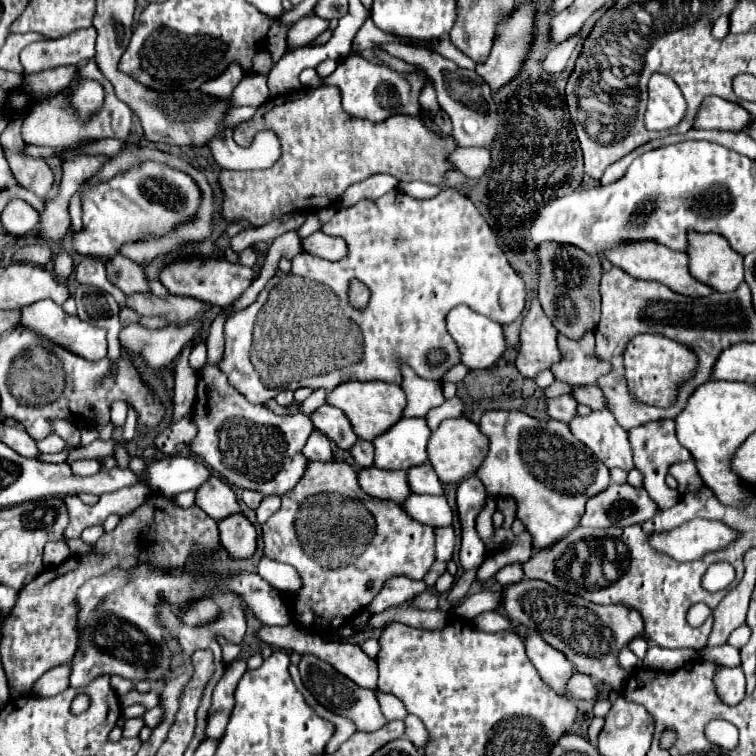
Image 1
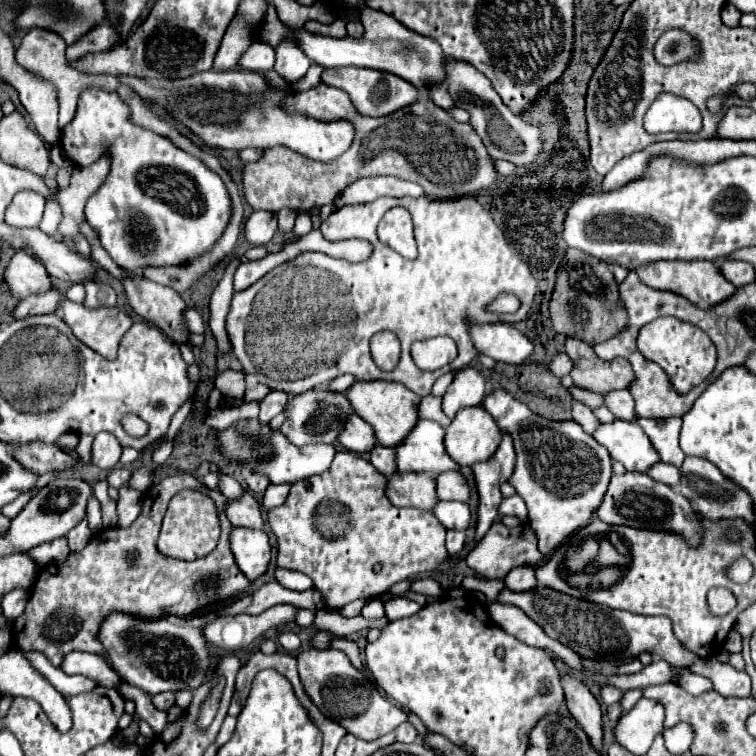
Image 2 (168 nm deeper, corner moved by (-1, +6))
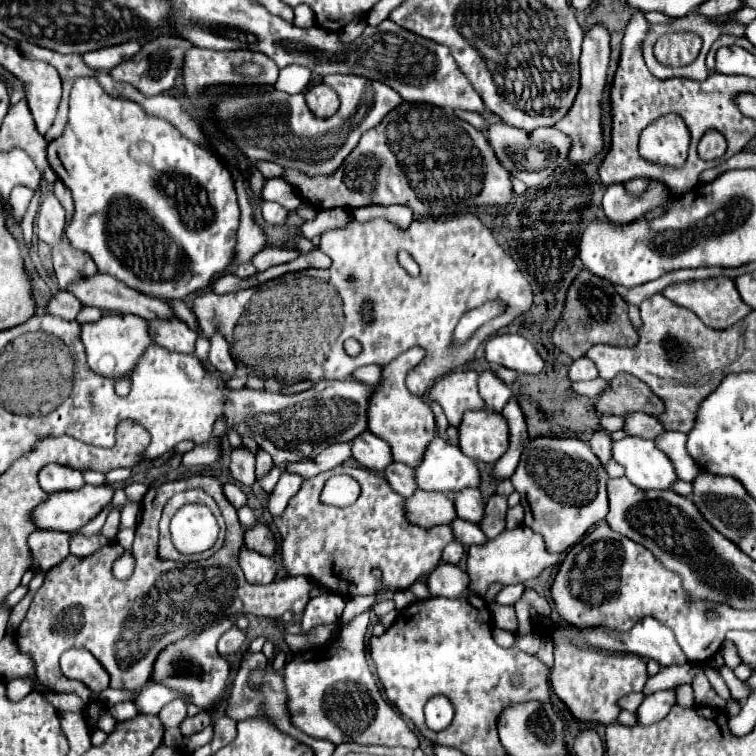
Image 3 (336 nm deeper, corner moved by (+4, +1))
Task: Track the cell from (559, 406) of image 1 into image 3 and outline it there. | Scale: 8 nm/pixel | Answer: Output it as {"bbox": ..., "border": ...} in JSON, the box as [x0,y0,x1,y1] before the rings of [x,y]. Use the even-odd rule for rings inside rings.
{"bbox":[589,431,611,463],"border":[[[593,431],[591,433],[591,439],[589,439],[589,445],[591,445],[593,453],[603,463],[607,463],[611,459],[611,437],[605,431]]]}

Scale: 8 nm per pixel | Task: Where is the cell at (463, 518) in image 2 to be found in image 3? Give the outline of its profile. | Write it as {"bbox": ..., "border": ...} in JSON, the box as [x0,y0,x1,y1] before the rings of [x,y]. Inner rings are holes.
{"bbox":[449,519,485,545],"border":[[[453,519],[451,521],[451,525],[449,525],[451,529],[453,529],[453,539],[455,541],[459,541],[459,543],[463,543],[463,545],[479,545],[479,543],[485,543],[485,535],[483,535],[483,531],[479,529],[479,525],[475,525],[475,523],[471,523],[471,521],[465,521],[465,519]]]}

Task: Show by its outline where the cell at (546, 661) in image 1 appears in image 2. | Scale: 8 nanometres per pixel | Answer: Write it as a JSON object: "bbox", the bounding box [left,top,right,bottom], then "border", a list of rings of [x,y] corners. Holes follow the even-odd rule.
{"bbox":[562,676,602,752],"border":[[[564,676],[562,686],[564,686],[570,714],[578,720],[582,730],[588,734],[592,748],[600,752],[602,750],[602,712],[600,712],[598,700],[590,694],[590,690],[582,682],[574,680],[572,676]]]}

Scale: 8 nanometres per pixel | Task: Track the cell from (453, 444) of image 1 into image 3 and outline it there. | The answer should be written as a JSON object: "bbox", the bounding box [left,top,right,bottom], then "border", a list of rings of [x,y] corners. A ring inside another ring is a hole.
{"bbox":[459,411,507,463],"border":[[[465,411],[459,425],[459,449],[473,461],[495,463],[507,449],[507,425],[499,413]]]}

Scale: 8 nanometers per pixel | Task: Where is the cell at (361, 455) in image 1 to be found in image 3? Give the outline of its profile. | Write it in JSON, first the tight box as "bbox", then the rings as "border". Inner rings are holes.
{"bbox":[383,463,415,497],"border":[[[389,463],[387,469],[383,471],[387,483],[391,485],[393,491],[397,491],[401,497],[409,497],[413,495],[415,487],[415,475],[413,475],[413,467],[407,467],[405,463]]]}

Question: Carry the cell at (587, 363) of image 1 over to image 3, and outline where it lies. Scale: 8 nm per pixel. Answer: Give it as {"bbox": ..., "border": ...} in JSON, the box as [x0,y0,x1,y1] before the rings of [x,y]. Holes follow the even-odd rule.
{"bbox":[597,373,663,415],"border":[[[619,373],[615,379],[607,381],[607,389],[603,389],[597,397],[597,411],[607,415],[625,415],[627,411],[643,411],[649,415],[659,415],[663,411],[661,399],[655,397],[651,389],[635,379],[629,373]]]}

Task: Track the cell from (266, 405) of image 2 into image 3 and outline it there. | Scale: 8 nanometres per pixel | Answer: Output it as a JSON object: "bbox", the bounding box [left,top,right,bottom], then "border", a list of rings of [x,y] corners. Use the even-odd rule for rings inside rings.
{"bbox":[229,447,255,487],"border":[[[249,447],[233,449],[229,471],[235,481],[239,481],[245,487],[251,487],[255,483],[255,455],[253,455],[253,451]]]}

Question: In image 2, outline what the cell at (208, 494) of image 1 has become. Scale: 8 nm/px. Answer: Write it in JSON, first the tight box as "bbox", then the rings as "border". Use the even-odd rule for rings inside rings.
{"bbox":[226,490,264,530],"border":[[[246,490],[242,500],[230,500],[226,514],[232,522],[232,526],[240,528],[254,528],[254,530],[264,530],[264,520],[260,512],[258,500]]]}

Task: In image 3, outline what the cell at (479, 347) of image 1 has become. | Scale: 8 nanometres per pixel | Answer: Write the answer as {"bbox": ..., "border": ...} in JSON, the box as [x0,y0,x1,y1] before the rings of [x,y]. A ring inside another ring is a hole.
{"bbox":[485,335,543,373],"border":[[[495,335],[485,345],[485,359],[493,365],[503,365],[517,373],[539,373],[543,359],[535,347],[521,335]]]}

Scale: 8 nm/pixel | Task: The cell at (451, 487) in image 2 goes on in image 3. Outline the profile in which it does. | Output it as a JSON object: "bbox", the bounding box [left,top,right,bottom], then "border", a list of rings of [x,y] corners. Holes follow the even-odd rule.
{"bbox":[453,487,483,523],"border":[[[467,487],[463,491],[455,491],[453,493],[453,503],[457,509],[457,517],[471,521],[471,523],[479,523],[483,519],[483,497],[477,489]]]}

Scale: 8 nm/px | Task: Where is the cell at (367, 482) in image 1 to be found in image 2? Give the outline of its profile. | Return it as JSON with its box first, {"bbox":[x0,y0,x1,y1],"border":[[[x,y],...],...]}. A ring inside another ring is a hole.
{"bbox":[386,474,438,510],"border":[[[394,474],[388,478],[386,494],[400,508],[432,510],[438,502],[436,480],[430,474]]]}

